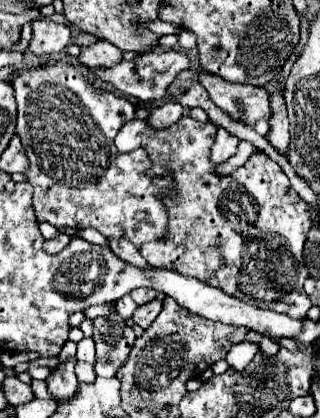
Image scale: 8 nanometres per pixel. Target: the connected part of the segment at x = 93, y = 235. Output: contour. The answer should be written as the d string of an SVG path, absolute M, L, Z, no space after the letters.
M86 228L86 230L82 230L82 232L80 232L80 236L82 236L84 240L88 240L88 242L96 242L96 244L100 244L100 246L110 248L110 244L106 242L108 238L106 238L106 236L102 236L98 230L90 230L90 228Z

